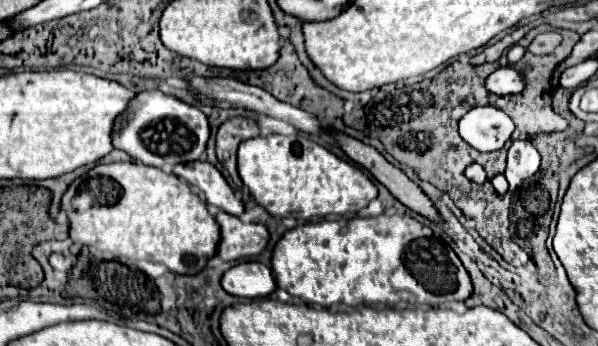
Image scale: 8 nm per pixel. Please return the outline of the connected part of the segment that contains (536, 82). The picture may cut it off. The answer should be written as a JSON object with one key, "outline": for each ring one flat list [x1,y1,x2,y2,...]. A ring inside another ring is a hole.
{"outline":[[560,30,562,34,562,42,554,48,554,52,550,52,548,56,536,56,532,52,526,50,524,58,518,62,520,70,526,72,526,78,528,78,528,88,520,94,520,96,508,96,508,116,514,120,516,124,516,130,512,134,512,140,530,140,534,138,536,134,544,132,544,130,562,130,564,128,564,118,558,116,556,112,552,112,552,74,556,70,556,66,572,52,572,48,576,46,578,42,578,36,576,32,572,30]]}

